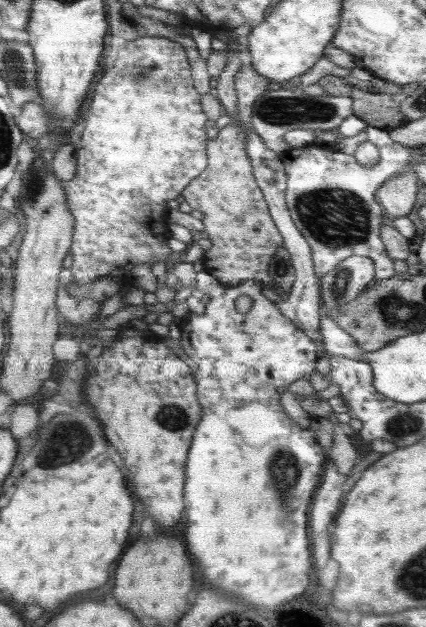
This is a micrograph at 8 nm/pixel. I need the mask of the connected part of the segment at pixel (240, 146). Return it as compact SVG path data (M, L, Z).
M236 122L219 129L216 138L208 140L206 168L180 195L192 210L204 214L204 230L213 243L202 256L204 270L209 275L226 286L235 287L243 281L257 279L263 286L274 288L268 272L269 261L284 243L254 178L246 151L247 136Z

